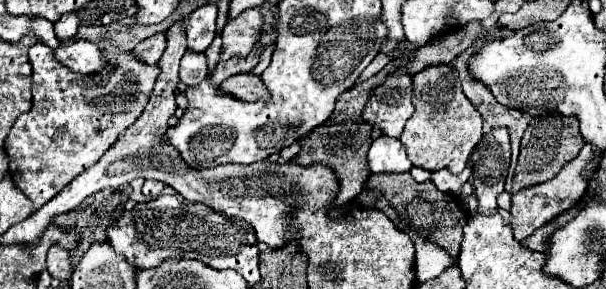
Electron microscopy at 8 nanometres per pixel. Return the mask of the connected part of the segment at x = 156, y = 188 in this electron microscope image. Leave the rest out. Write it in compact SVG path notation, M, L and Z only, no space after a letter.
M145 180L145 184L143 184L143 194L149 198L161 196L163 190L165 190L165 184L161 184L159 180Z

